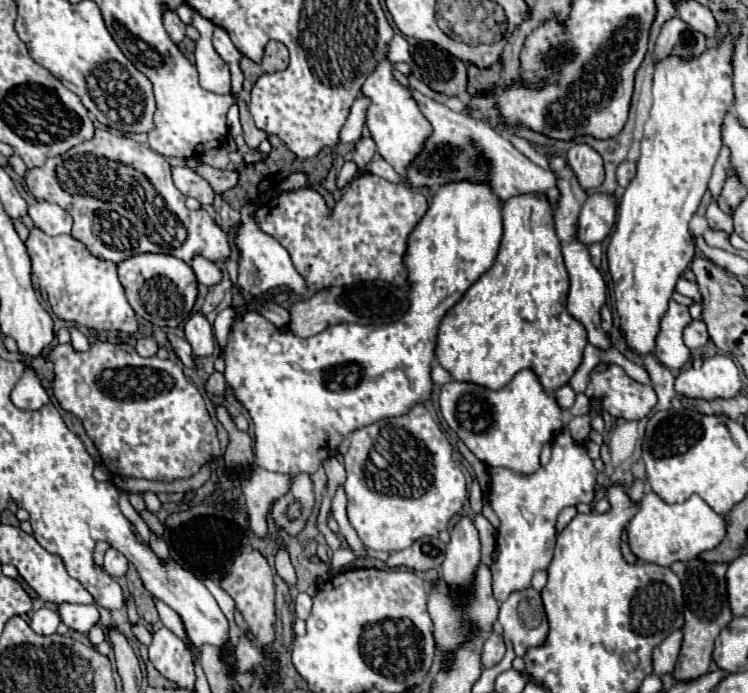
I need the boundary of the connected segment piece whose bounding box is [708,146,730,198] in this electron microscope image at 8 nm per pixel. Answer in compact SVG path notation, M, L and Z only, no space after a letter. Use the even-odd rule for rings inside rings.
M724 146L720 156L718 156L718 160L716 160L716 166L714 166L714 172L712 172L712 178L710 178L710 184L708 184L708 190L712 192L714 198L720 196L720 190L722 190L728 166L730 166L730 150Z

